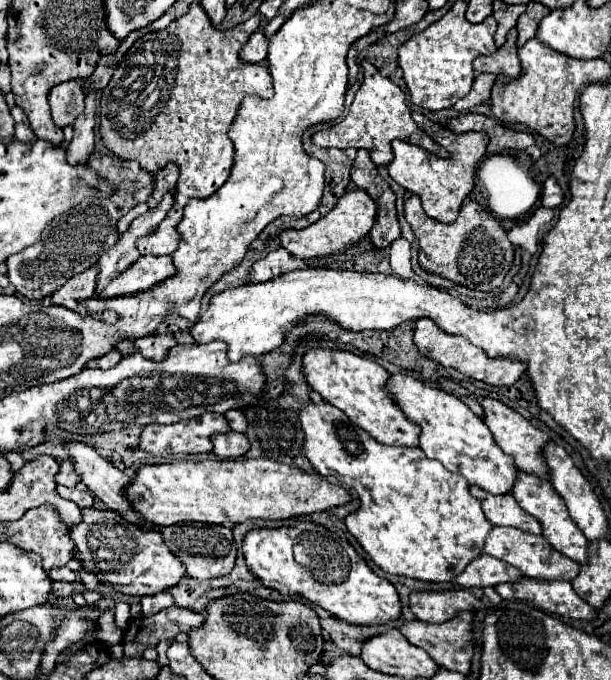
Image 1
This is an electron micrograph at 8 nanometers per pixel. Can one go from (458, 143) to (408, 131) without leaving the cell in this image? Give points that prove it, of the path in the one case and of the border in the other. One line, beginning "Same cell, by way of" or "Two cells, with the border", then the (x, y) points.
Two cells, with the border (393, 154), (391, 143), (398, 139), (419, 146), (436, 156), (449, 158), (449, 152), (439, 144), (436, 144), (412, 120), (411, 112)

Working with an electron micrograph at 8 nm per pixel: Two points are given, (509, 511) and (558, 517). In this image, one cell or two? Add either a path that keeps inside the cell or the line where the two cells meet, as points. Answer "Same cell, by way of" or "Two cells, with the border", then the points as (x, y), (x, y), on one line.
Two cells, with the border (511, 493), (516, 499), (518, 506), (540, 522), (543, 530), (542, 535)

